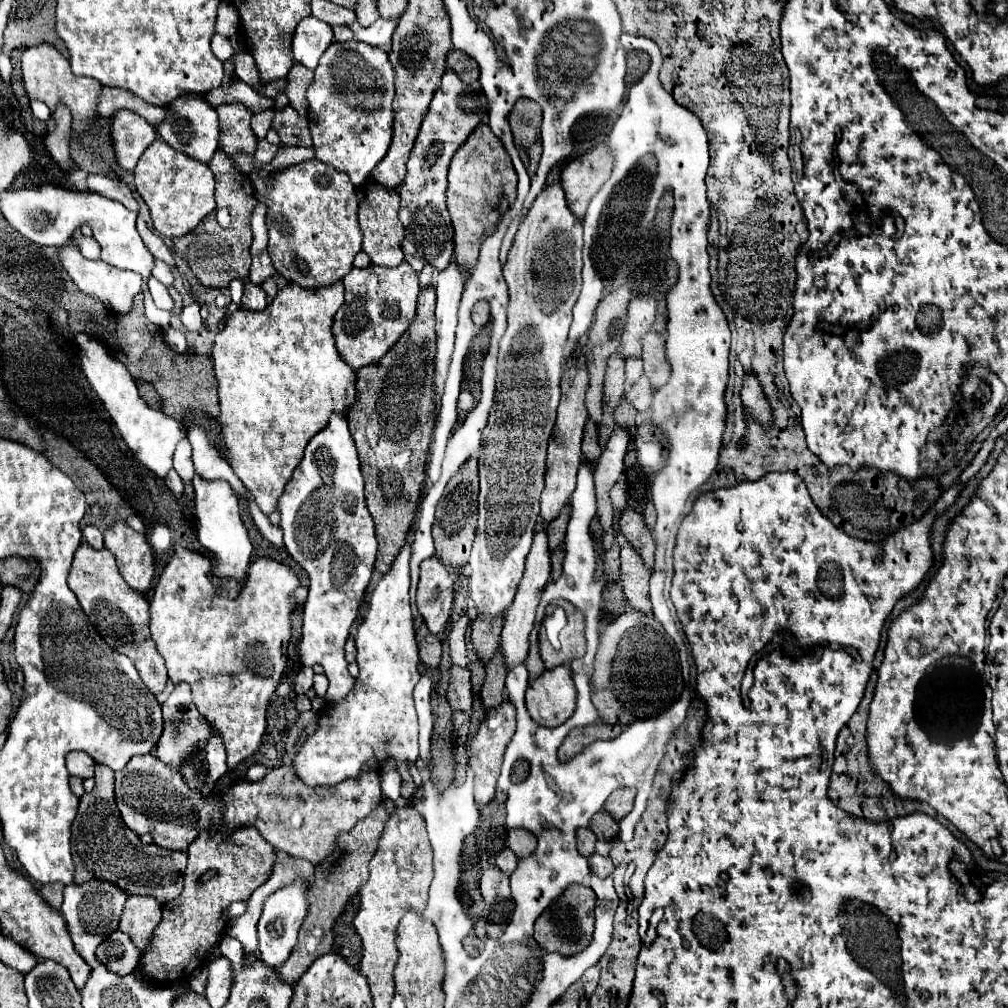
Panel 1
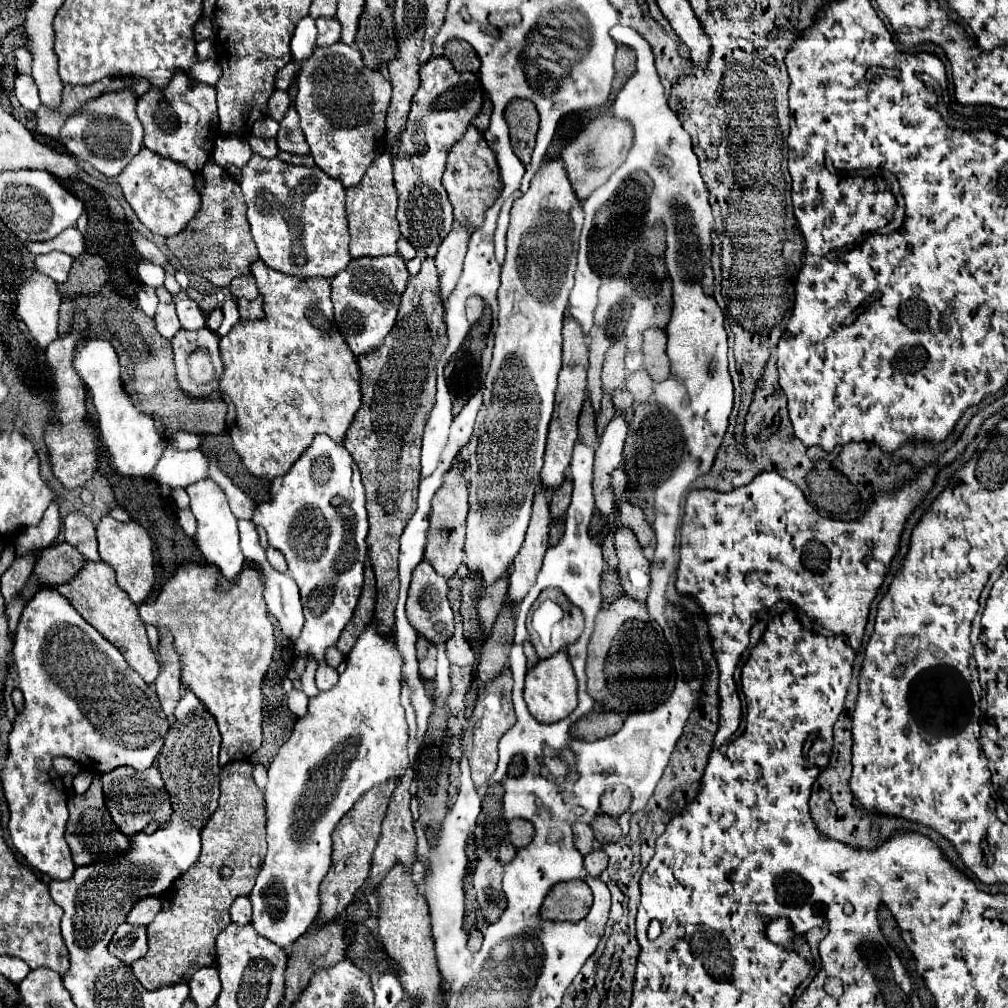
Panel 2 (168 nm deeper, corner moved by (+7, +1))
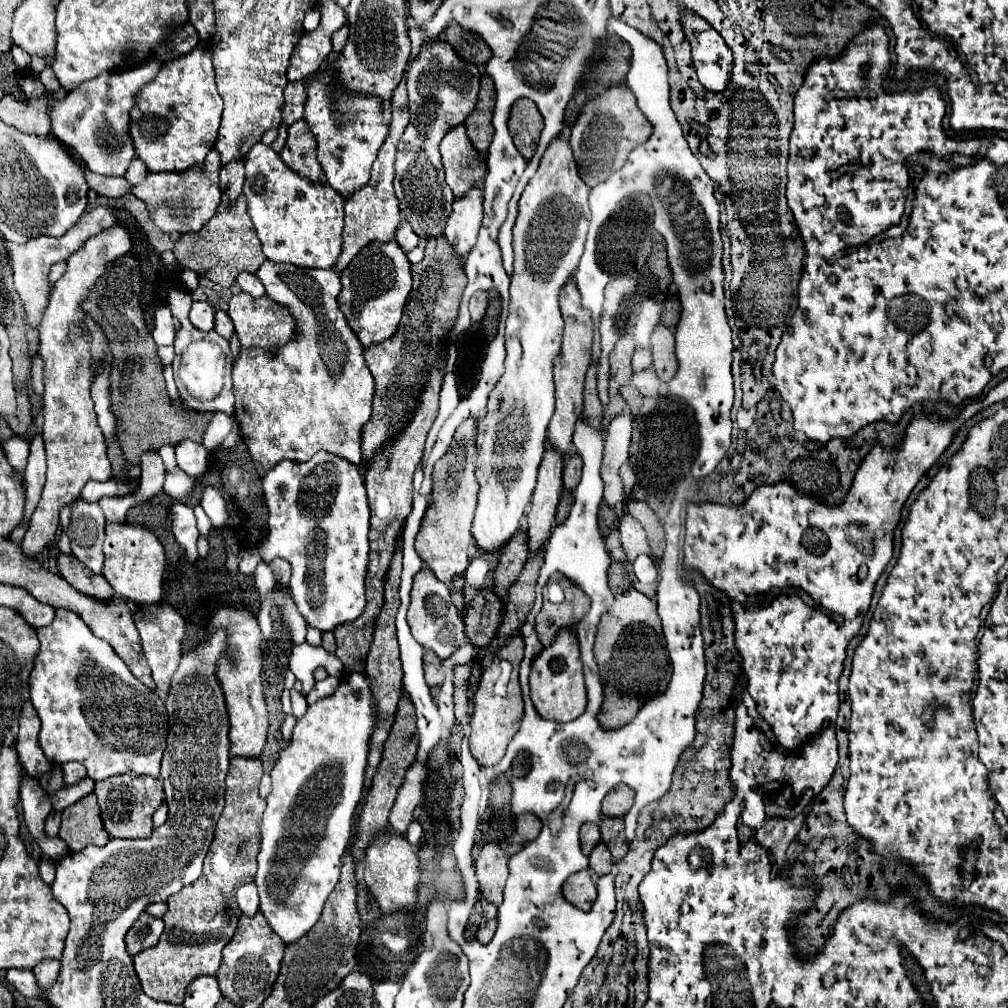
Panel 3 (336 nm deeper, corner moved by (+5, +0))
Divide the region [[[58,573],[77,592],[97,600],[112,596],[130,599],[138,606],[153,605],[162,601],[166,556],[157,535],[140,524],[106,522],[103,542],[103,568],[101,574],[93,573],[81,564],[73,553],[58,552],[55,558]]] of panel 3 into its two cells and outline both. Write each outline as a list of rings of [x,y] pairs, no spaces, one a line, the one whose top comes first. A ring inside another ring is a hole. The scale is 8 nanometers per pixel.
[[[106,522],[103,542],[103,568],[101,575],[111,585],[113,593],[138,606],[162,601],[166,556],[157,535],[140,524]]]
[[[58,552],[55,560],[60,577],[77,589],[77,592],[97,600],[109,600],[115,596],[104,576],[93,573],[86,565],[81,564],[73,553]]]

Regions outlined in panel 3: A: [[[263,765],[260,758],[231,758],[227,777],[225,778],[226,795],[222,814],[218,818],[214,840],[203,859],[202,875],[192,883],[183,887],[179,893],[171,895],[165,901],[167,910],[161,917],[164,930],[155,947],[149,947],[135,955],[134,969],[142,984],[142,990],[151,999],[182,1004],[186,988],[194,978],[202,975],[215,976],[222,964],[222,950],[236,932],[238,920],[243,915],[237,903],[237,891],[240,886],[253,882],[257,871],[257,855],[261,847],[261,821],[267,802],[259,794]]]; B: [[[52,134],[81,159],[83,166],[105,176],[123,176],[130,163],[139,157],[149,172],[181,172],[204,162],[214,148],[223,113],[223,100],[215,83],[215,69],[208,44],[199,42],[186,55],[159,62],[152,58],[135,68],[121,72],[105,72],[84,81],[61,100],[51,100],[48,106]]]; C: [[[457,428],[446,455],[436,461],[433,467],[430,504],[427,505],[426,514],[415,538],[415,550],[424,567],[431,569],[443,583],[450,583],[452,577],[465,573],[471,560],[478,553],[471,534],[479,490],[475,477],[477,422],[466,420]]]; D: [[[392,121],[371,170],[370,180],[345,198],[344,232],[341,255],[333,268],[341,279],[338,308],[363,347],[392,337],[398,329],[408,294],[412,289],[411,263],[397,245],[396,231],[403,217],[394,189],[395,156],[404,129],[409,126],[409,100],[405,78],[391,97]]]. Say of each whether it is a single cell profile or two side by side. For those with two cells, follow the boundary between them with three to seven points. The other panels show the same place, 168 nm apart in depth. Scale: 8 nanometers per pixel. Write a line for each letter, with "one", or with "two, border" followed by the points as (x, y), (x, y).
A: one
B: two, border (163, 62), (153, 79), (136, 94), (135, 102), (129, 112), (128, 132), (136, 155)
C: one
D: two, border (394, 240), (387, 240), (385, 242), (374, 240), (368, 243), (339, 274)

